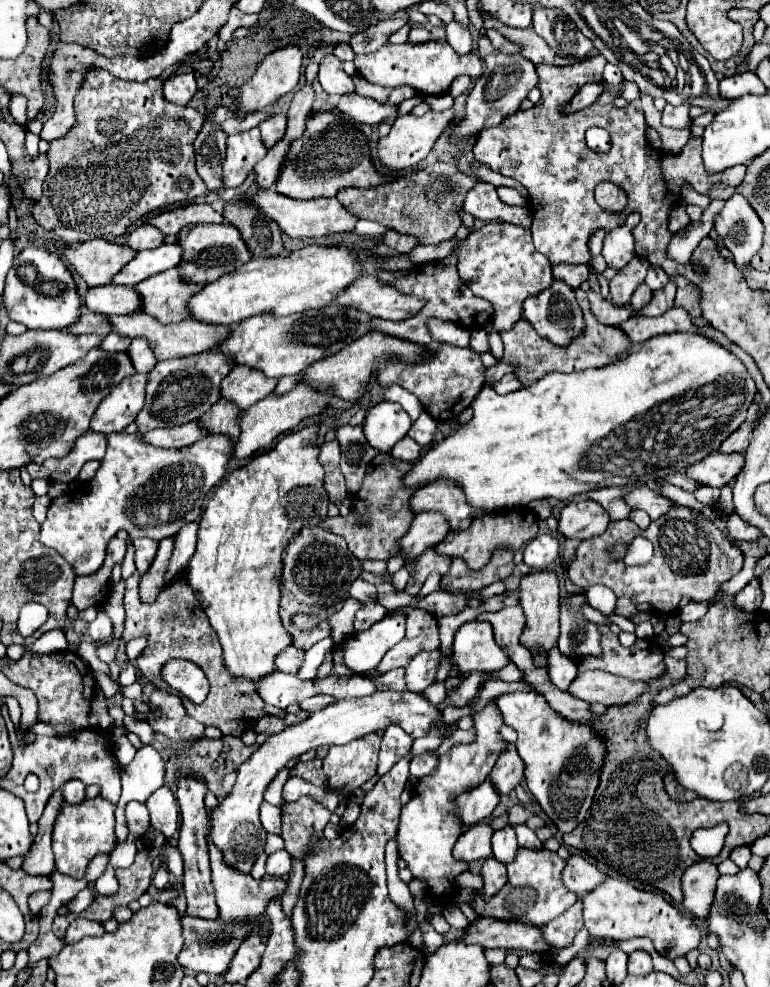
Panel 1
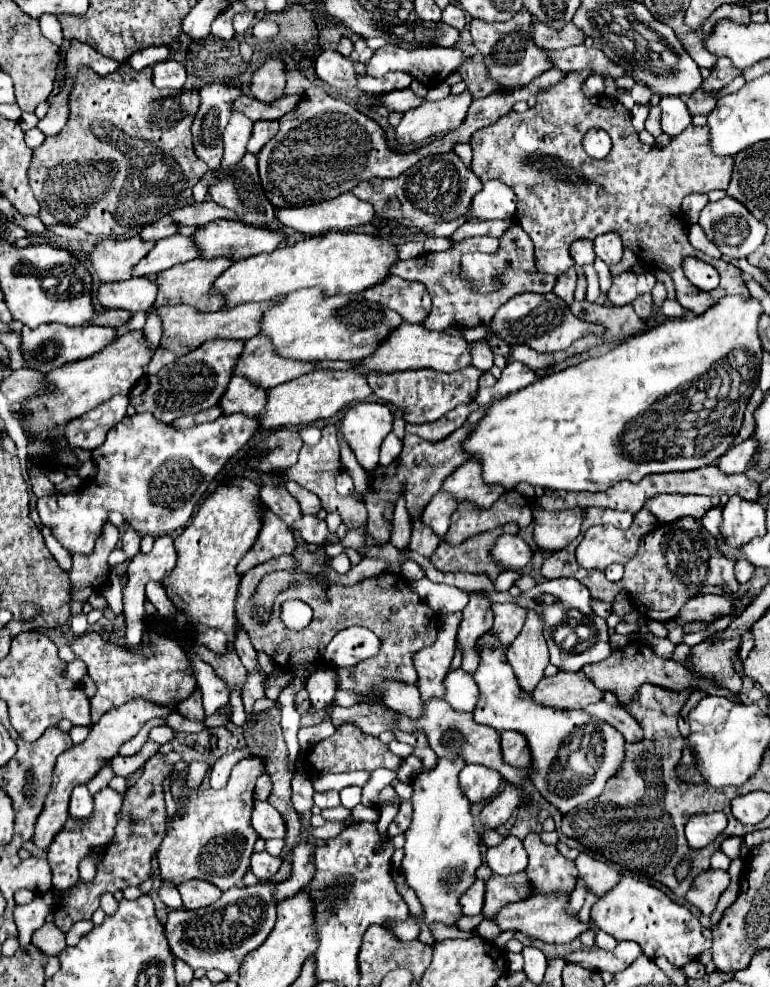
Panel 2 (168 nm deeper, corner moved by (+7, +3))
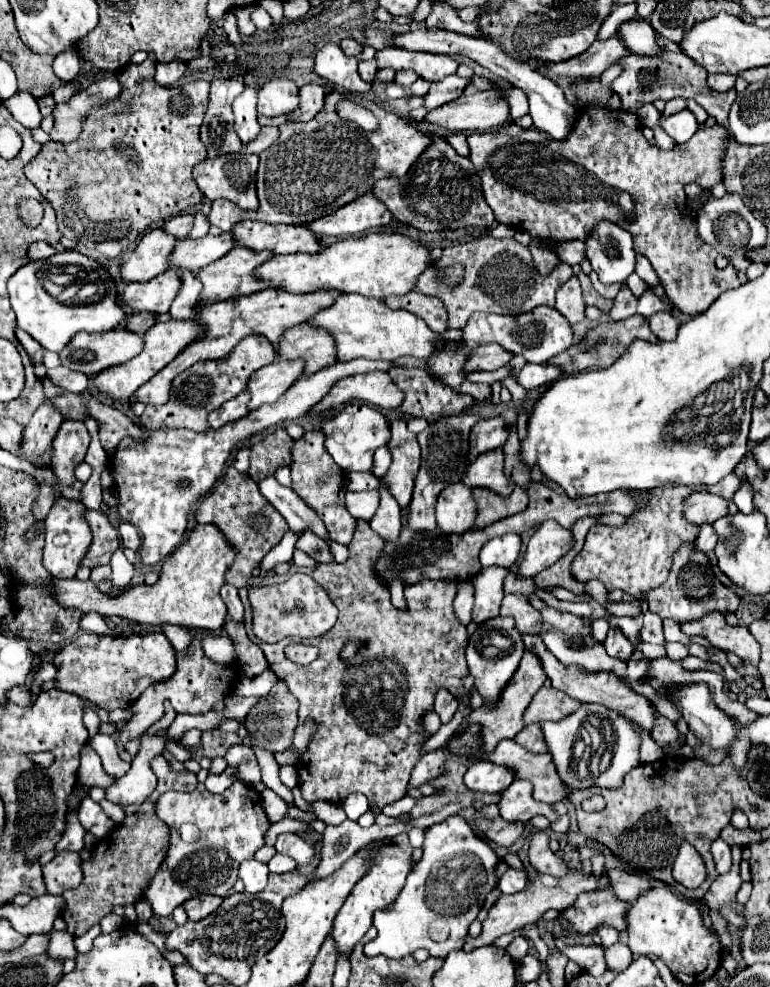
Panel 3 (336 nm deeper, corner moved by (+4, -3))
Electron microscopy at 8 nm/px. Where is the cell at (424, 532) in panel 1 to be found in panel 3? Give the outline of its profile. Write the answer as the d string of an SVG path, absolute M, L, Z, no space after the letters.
M463 483L449 485L437 499L437 525L445 533L465 533L473 527L477 515L477 503L471 487Z

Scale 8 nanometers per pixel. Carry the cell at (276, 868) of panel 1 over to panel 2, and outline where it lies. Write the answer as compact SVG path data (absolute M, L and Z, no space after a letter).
M268 851L252 853L252 857L250 857L250 871L254 871L260 881L272 879L278 873L280 865L282 865L282 859L270 855Z

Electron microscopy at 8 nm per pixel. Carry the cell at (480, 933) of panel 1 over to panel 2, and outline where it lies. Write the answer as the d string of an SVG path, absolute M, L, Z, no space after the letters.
M530 895L524 901L512 903L512 905L504 905L504 909L500 909L496 913L496 917L492 919L500 931L518 931L524 933L530 939L540 939L544 943L570 943L574 941L580 933L584 933L586 929L590 929L590 923L580 923L578 917L568 917L566 915L566 901L568 897L564 895Z

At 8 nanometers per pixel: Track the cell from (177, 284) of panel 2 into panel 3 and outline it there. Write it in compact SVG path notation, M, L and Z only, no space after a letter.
M233 247L225 257L221 257L219 261L203 267L199 271L199 279L203 283L203 291L201 291L201 297L203 297L203 305L211 305L215 301L225 301L225 299L235 299L235 297L241 297L241 295L253 295L261 289L267 289L269 283L259 279L255 275L257 267L265 263L265 259L271 259L275 253L269 253L269 251L249 251L245 247Z

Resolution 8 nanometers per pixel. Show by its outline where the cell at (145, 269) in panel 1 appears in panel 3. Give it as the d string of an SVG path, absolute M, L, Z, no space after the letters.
M231 231L221 233L217 237L213 235L205 235L201 239L185 239L185 241L177 241L175 251L171 255L171 267L177 269L201 269L207 267L209 263L221 259L223 255L227 255L231 249L235 247L235 237Z

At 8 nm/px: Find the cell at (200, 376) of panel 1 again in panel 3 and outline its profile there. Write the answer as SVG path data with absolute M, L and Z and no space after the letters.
M245 337L227 357L217 361L199 361L191 369L183 371L173 381L173 393L165 405L147 405L145 413L139 417L145 429L191 429L191 431L209 431L207 415L219 409L227 399L233 399L247 389L247 379L277 359L275 347L263 337Z

